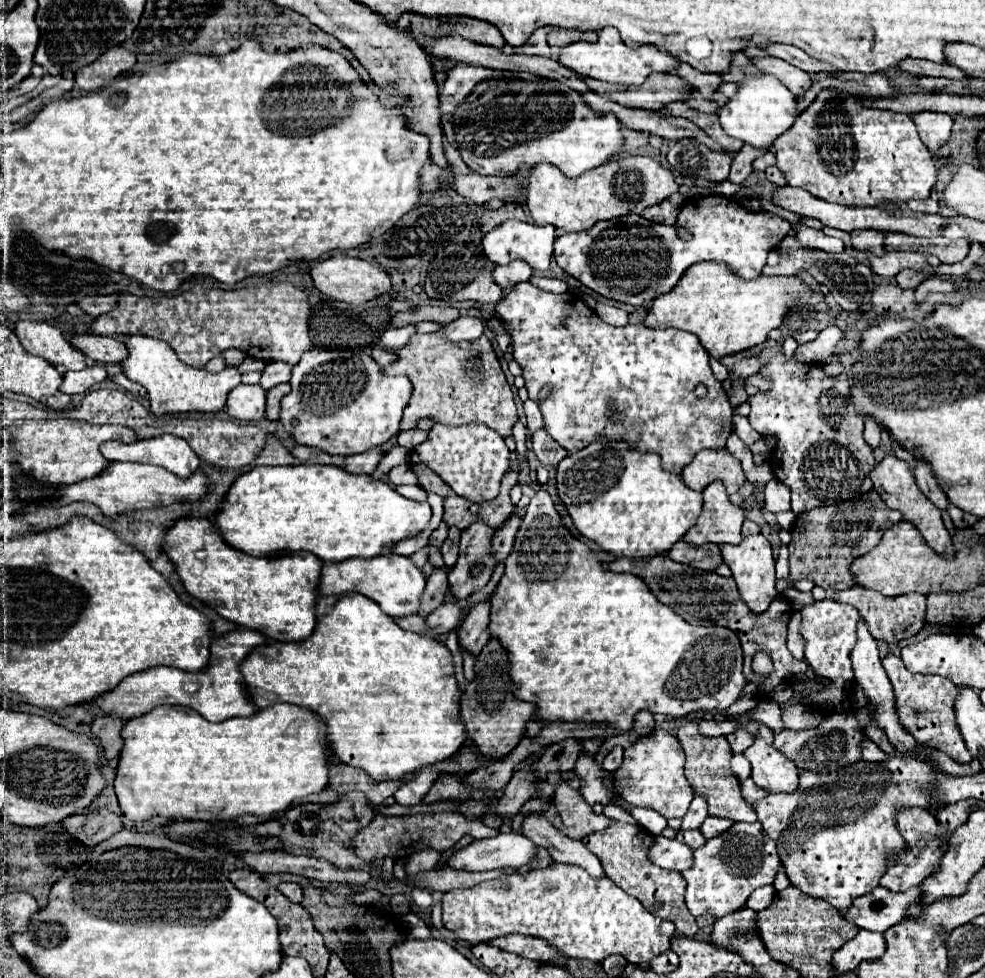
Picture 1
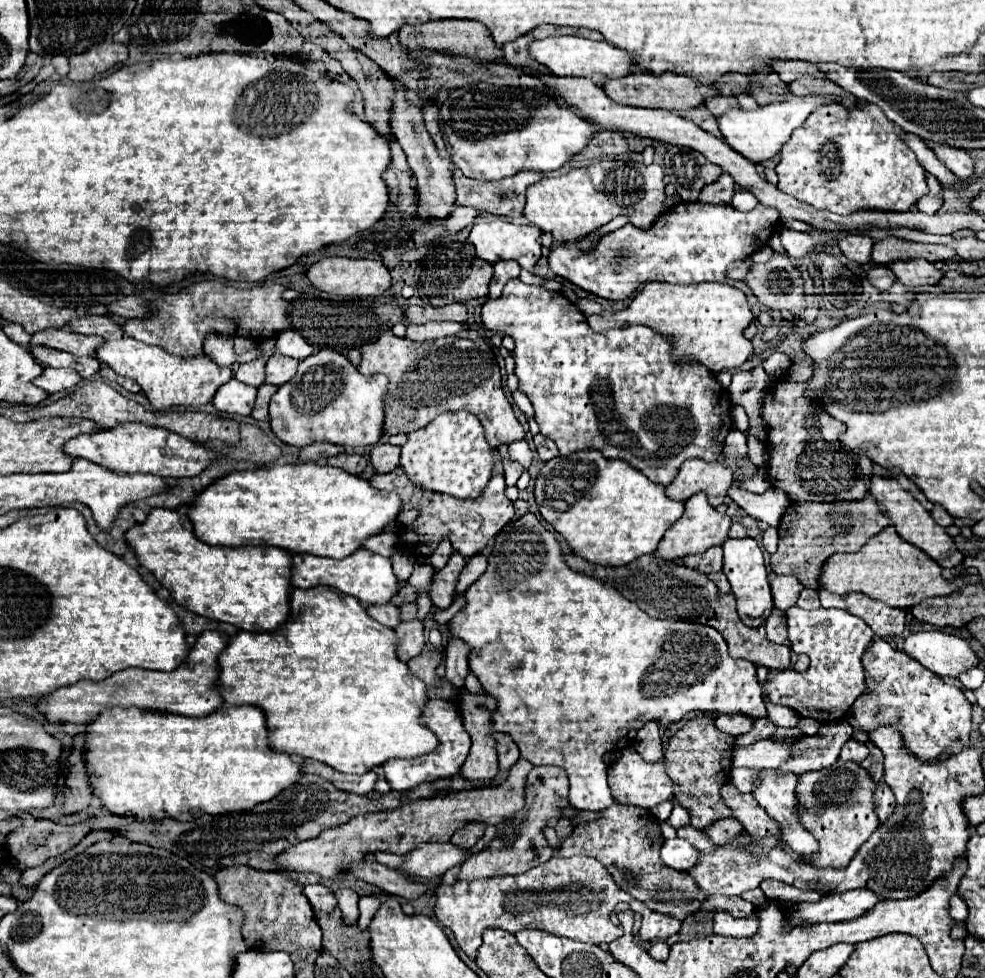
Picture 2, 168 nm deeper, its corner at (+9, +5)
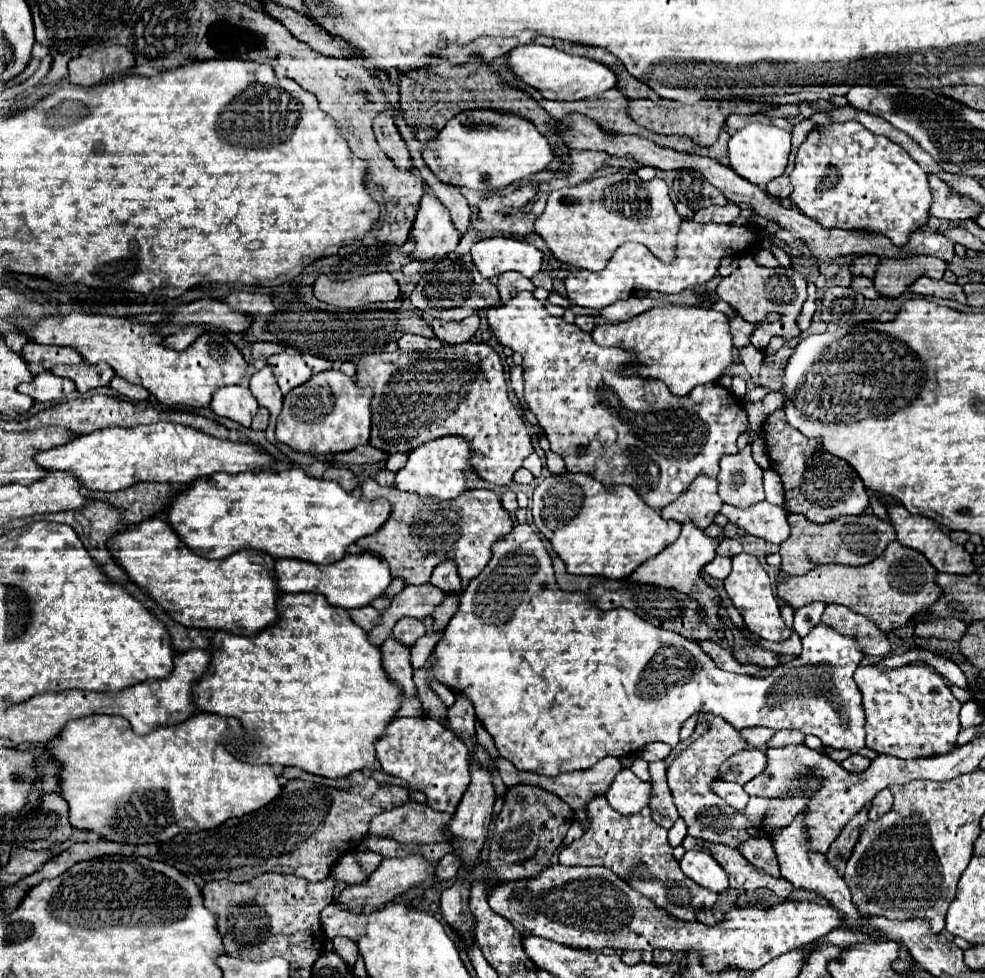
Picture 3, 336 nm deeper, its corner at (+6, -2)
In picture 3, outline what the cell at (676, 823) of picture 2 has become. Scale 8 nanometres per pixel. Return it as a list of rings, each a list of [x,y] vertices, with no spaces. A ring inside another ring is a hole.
[[[679,817],[675,821],[675,825],[669,829],[669,843],[671,843],[671,847],[681,845],[681,841],[685,839],[685,835],[687,835],[687,827],[685,827],[685,821]]]

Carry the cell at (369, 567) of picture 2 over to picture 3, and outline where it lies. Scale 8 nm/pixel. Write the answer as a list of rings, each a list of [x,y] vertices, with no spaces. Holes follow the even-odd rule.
[[[371,553],[345,555],[345,559],[325,567],[299,559],[277,559],[275,563],[277,563],[277,583],[283,593],[305,593],[305,591],[321,593],[329,599],[331,605],[343,609],[357,609],[369,605],[373,599],[383,597],[391,583],[391,573],[387,563]]]

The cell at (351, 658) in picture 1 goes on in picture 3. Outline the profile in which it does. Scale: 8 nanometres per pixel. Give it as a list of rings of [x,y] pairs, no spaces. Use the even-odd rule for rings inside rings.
[[[319,593],[281,595],[281,599],[277,599],[277,607],[281,607],[281,619],[273,627],[267,627],[265,631],[261,631],[259,635],[253,635],[253,637],[241,635],[239,637],[239,635],[225,633],[225,631],[215,633],[215,637],[213,637],[215,651],[213,651],[209,669],[207,669],[205,677],[193,687],[195,705],[199,707],[199,711],[205,711],[205,713],[217,713],[223,717],[239,719],[243,723],[243,727],[247,729],[247,737],[241,741],[239,751],[247,753],[247,757],[251,757],[253,763],[269,763],[269,765],[283,765],[283,767],[293,765],[293,767],[305,769],[307,773],[327,777],[327,779],[343,779],[343,777],[351,775],[353,771],[371,769],[375,763],[375,743],[377,743],[377,739],[383,737],[391,719],[395,719],[395,715],[401,707],[401,699],[403,699],[403,689],[393,679],[389,679],[389,675],[385,673],[385,669],[381,665],[381,649],[369,641],[367,631],[363,631],[357,623],[353,623],[347,609],[331,605]]]

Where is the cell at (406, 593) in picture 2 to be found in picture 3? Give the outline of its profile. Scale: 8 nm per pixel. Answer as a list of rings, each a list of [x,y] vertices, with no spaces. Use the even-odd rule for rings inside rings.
[[[431,583],[425,585],[407,585],[399,595],[393,597],[389,609],[381,613],[381,623],[377,629],[369,631],[369,639],[373,643],[383,645],[383,639],[391,635],[393,625],[403,617],[415,617],[423,619],[433,613],[433,609],[445,599],[445,593],[437,587],[431,587]]]

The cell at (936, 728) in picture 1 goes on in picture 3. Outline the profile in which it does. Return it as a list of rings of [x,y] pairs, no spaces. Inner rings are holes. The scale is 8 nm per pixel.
[[[913,663],[895,669],[859,665],[855,671],[855,683],[863,693],[869,749],[897,755],[901,759],[919,759],[949,753],[955,747],[961,731],[961,703],[953,697],[939,673]]]

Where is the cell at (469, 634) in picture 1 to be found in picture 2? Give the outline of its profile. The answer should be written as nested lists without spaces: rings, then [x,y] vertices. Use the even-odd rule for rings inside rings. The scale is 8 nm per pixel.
[[[450,640],[446,648],[446,680],[456,688],[464,688],[468,676],[468,646],[462,640]]]

